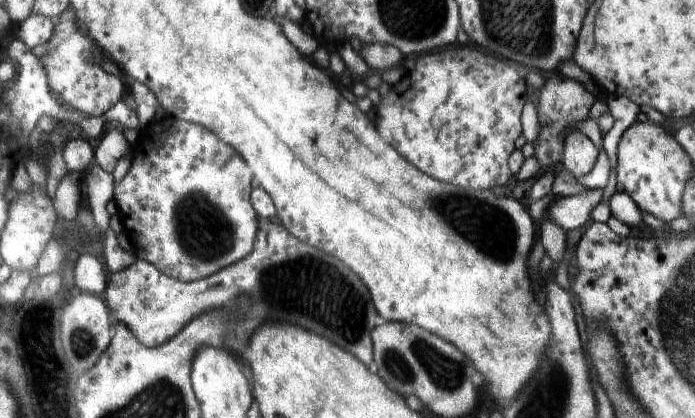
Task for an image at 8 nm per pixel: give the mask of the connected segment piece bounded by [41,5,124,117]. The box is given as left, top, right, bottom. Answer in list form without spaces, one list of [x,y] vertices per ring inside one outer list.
[[[72,6],[53,19],[54,34],[46,42],[46,55],[42,56],[42,64],[48,76],[48,88],[51,94],[58,96],[64,104],[72,106],[82,114],[91,117],[100,117],[108,108],[112,108],[116,102],[122,101],[124,86],[120,79],[102,70],[100,66],[100,54],[96,52],[96,43],[93,38],[82,28],[78,28],[76,14],[72,12]]]

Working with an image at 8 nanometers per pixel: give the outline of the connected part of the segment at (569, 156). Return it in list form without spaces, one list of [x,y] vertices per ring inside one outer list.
[[[578,130],[572,131],[567,136],[567,143],[564,144],[563,159],[560,164],[568,169],[574,178],[580,180],[594,168],[598,155],[598,149],[587,135]]]

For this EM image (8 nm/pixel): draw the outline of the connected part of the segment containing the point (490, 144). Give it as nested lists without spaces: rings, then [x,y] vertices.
[[[464,42],[457,46],[457,48],[446,48],[442,52],[431,52],[424,55],[415,57],[416,65],[414,70],[406,71],[403,78],[394,84],[390,90],[386,88],[386,92],[390,92],[390,96],[386,96],[378,108],[378,114],[376,114],[376,108],[374,108],[374,118],[378,116],[376,124],[378,124],[380,136],[383,137],[388,144],[392,145],[392,148],[396,148],[396,152],[400,153],[400,156],[406,158],[410,164],[415,164],[420,172],[428,173],[428,176],[432,176],[434,180],[444,182],[444,184],[454,184],[460,188],[475,188],[476,190],[494,190],[498,186],[507,187],[512,174],[508,168],[508,156],[514,152],[514,142],[516,138],[522,134],[522,122],[520,122],[520,114],[522,114],[522,108],[524,104],[528,102],[528,92],[526,92],[525,78],[522,78],[516,68],[512,68],[510,64],[504,62],[504,58],[498,60],[494,58],[494,54],[484,54],[480,52],[478,48],[470,48],[466,46]]]

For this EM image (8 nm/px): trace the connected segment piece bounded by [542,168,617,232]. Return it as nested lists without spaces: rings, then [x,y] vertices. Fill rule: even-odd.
[[[611,168],[608,183],[604,190],[582,189],[578,196],[560,198],[542,213],[544,219],[546,217],[552,220],[552,224],[556,224],[564,232],[584,227],[584,224],[592,219],[591,210],[614,190],[617,183],[616,169]]]

